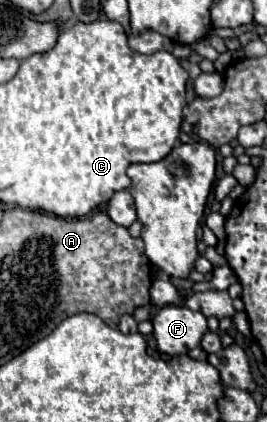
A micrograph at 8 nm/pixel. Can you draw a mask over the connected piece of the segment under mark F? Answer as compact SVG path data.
M162 306L152 318L154 338L158 352L168 356L180 356L196 348L202 336L208 332L206 316L186 306Z

